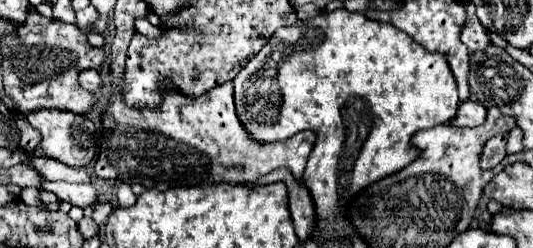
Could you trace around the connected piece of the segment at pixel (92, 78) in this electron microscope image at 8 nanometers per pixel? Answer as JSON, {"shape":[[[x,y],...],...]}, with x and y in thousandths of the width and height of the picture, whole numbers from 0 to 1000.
{"shape":[[[167,278],[167,286],[156,286],[156,302],[148,302],[148,335],[156,359],[163,367],[189,367],[197,343],[189,327],[189,302],[178,286],[178,278]]]}

